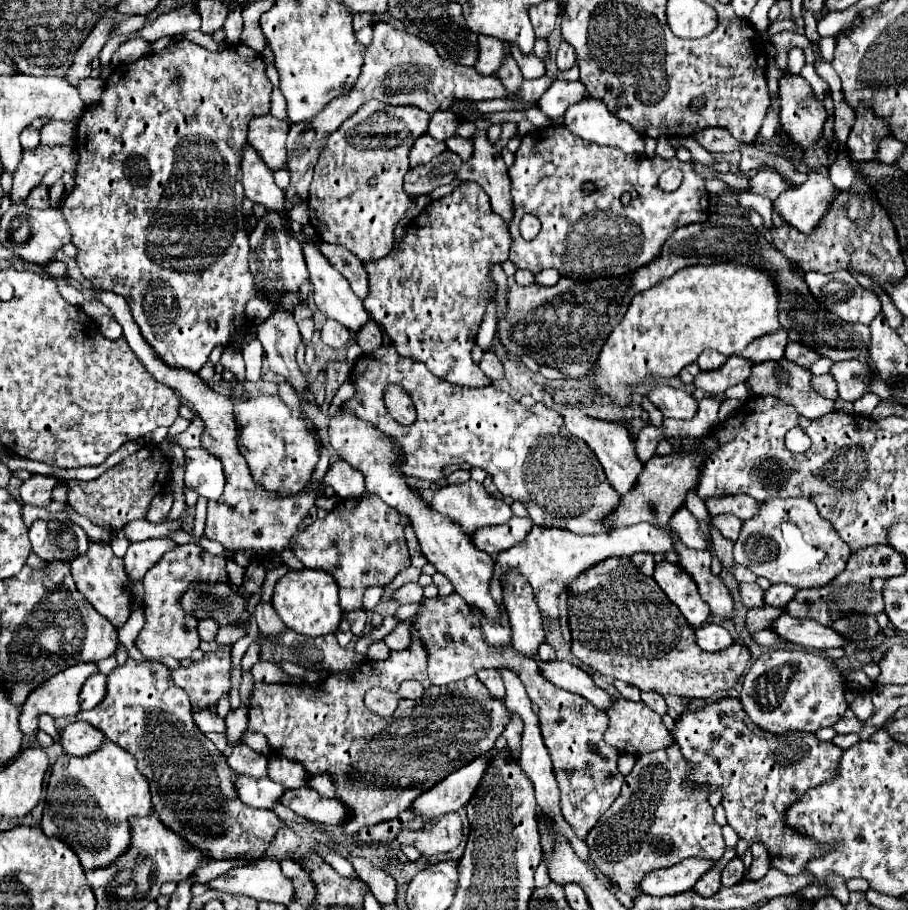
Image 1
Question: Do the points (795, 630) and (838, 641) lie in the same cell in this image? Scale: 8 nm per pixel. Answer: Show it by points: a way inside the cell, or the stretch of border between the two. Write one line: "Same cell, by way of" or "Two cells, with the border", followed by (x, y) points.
Same cell, by way of (823, 638)

